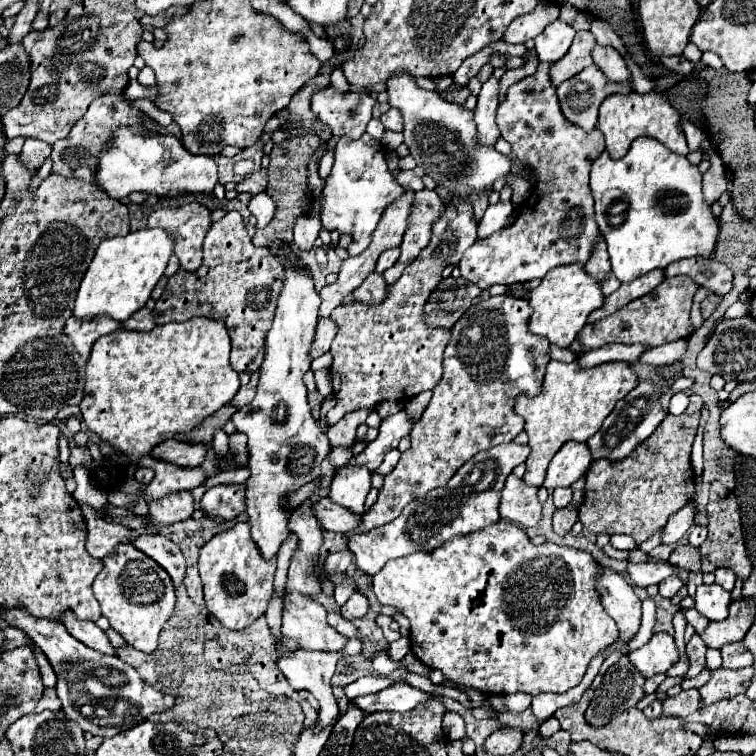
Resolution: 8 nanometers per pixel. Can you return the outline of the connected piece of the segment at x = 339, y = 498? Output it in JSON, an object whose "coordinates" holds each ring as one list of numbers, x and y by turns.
{"coordinates":[[341,468,339,476,335,476,335,480,331,482,329,498,355,514,363,514,369,488,371,472,367,468]]}

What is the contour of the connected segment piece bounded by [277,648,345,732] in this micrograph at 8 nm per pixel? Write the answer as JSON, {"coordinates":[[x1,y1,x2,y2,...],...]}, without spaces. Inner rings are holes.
{"coordinates":[[299,648,299,650,293,652,293,656,281,658,279,664,277,664,279,670,285,674,285,678,289,680,289,684,291,684,293,688,297,688,297,690,307,690,307,692,311,692,311,694,319,700,319,716,317,716,315,732,321,732,321,730,329,728,329,726,337,720,337,716,339,716,337,700,335,700,335,696,333,696,333,692,331,692,329,680,331,680,331,676,335,674,337,662,345,656,343,651,344,650,339,652,307,652,307,650,301,650,301,648]]}

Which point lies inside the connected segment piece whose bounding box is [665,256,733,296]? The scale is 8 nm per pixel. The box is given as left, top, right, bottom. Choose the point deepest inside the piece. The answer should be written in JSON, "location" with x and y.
{"location":[707,272]}

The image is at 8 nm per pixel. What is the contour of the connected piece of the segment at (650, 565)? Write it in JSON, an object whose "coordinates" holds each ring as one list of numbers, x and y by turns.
{"coordinates":[[627,562,627,576,633,584,645,588,649,584,659,584,667,576,673,574,673,566,667,562,643,562,643,564,633,564]]}

